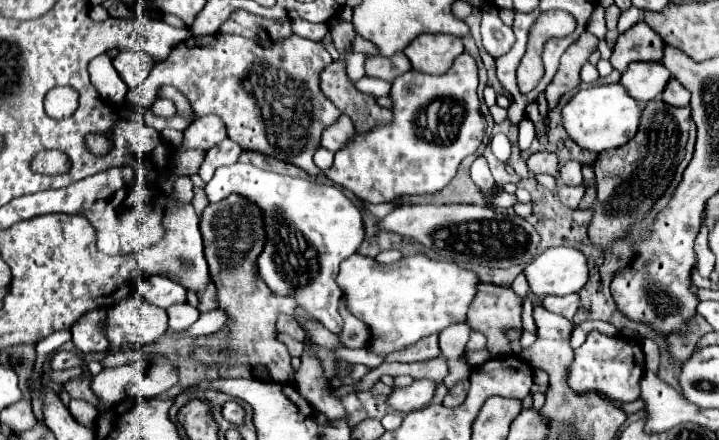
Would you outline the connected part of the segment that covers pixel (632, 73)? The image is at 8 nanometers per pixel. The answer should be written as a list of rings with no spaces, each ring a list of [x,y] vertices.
[[[658,61],[630,63],[628,71],[620,79],[626,91],[630,91],[630,97],[638,99],[638,103],[642,105],[656,99],[664,91],[668,81],[670,81],[670,71],[666,71],[666,67]]]

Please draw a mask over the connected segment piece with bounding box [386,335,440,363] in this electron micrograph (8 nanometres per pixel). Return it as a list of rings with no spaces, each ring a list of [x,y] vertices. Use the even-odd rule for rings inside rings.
[[[428,335],[422,337],[420,341],[412,343],[410,347],[402,349],[402,351],[394,351],[386,357],[386,361],[398,361],[398,363],[414,363],[414,361],[428,361],[440,355],[440,347],[438,347],[438,337],[436,335]]]

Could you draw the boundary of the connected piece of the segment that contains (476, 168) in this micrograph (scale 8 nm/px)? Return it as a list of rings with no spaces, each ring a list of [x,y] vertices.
[[[478,156],[475,159],[470,167],[470,175],[484,195],[489,207],[492,206],[490,195],[495,181],[484,157]]]

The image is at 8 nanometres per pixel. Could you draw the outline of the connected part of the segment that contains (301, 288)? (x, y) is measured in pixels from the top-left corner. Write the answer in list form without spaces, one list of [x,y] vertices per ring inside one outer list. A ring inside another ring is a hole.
[[[244,163],[218,167],[212,183],[206,185],[210,203],[230,193],[244,195],[264,211],[268,239],[258,259],[258,269],[266,285],[276,295],[292,295],[298,307],[314,315],[328,331],[340,335],[344,325],[338,313],[342,291],[336,285],[336,275],[338,265],[356,253],[364,239],[360,209],[336,185],[278,175]]]

